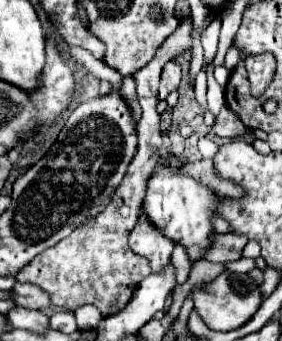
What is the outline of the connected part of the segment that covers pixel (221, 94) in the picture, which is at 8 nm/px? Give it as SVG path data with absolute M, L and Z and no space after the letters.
M214 67L207 69L207 103L210 112L216 117L220 109L225 105L225 89L222 88L215 80L213 75Z

